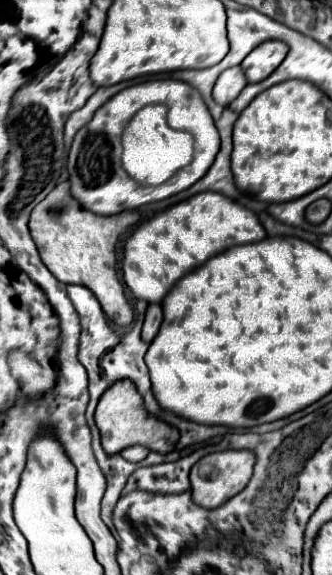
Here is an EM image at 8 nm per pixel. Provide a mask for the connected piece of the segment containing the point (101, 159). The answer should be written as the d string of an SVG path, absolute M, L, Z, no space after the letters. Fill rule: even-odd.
M151 79L139 85L131 85L113 95L113 99L109 99L103 107L99 107L93 119L77 131L67 161L71 195L85 209L97 215L117 215L125 209L137 209L141 205L155 203L175 193L181 193L183 189L189 189L209 171L217 151L219 151L219 131L197 89L193 89L189 83L175 79ZM149 103L165 103L169 109L169 127L189 131L195 137L193 163L185 171L181 171L177 179L169 179L169 183L163 183L161 187L141 187L139 183L135 183L135 179L129 179L129 175L125 175L125 169L121 167L121 131L125 127L125 121L129 121L137 109Z

